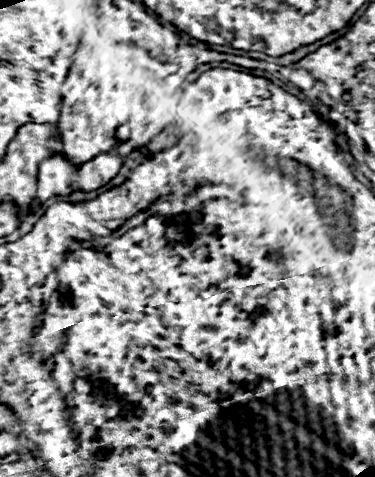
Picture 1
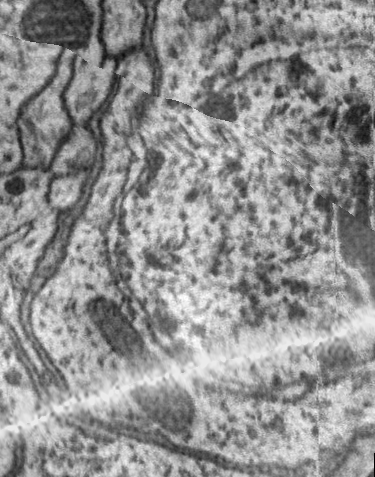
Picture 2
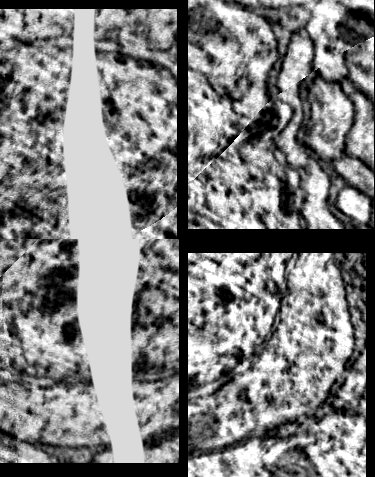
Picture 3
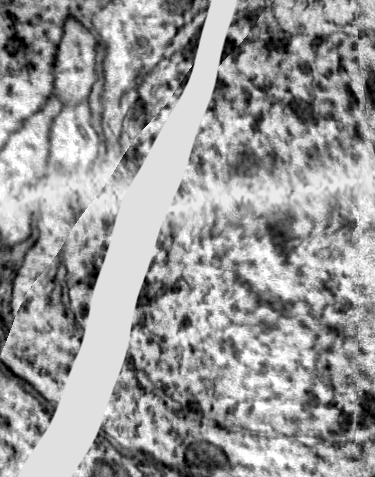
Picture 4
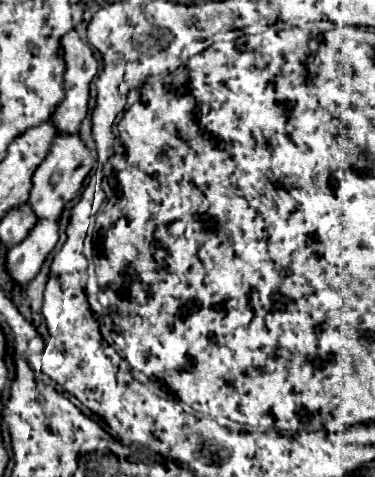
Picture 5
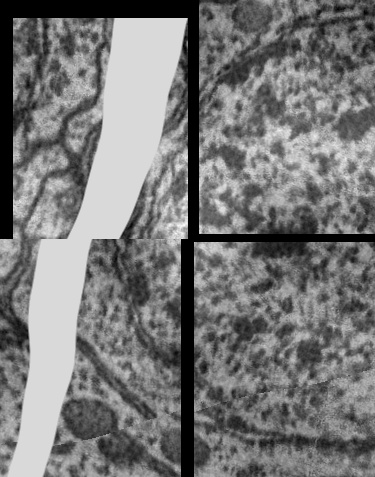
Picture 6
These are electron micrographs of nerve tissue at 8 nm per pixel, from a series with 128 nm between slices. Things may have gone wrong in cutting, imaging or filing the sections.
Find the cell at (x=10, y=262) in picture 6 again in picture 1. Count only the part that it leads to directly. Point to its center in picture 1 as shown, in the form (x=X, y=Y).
(x=98, y=172)

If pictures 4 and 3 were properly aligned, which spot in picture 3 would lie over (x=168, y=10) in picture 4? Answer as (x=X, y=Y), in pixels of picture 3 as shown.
(x=218, y=35)

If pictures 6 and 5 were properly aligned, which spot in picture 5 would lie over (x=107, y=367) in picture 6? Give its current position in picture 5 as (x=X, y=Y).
(x=95, y=405)

